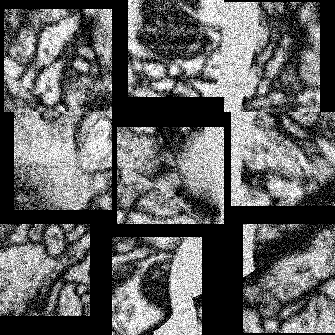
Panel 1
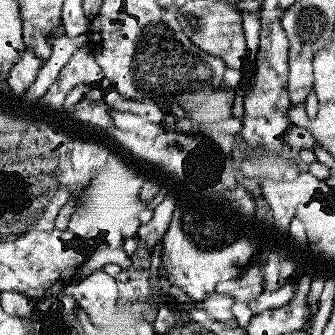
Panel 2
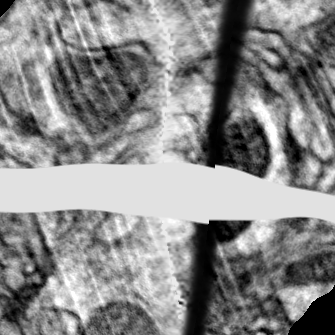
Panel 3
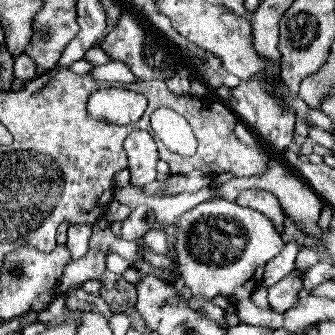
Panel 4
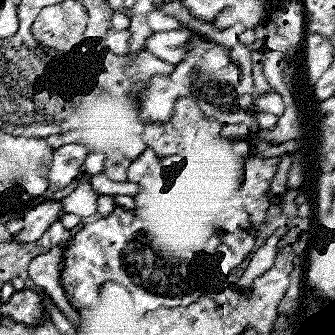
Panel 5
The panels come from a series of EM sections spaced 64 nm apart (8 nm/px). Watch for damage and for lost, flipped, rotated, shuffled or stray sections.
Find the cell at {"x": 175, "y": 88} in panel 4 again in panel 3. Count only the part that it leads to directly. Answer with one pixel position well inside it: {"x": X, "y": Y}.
{"x": 142, "y": 119}

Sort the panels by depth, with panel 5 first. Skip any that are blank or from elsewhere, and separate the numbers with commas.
5, 1, 2, 3, 4

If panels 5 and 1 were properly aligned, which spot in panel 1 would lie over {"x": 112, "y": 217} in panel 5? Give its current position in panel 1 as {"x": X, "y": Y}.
{"x": 116, "y": 272}

